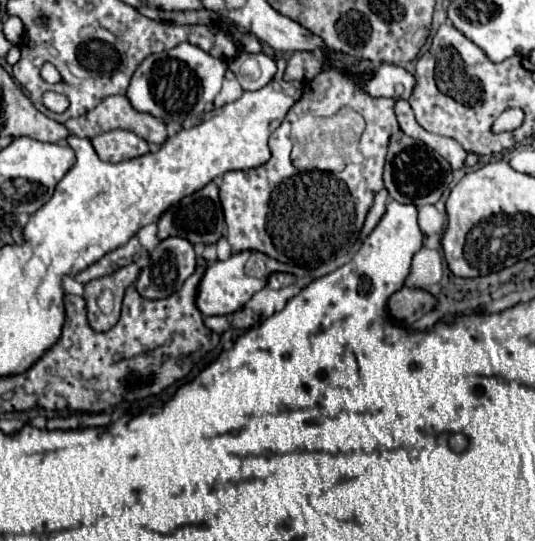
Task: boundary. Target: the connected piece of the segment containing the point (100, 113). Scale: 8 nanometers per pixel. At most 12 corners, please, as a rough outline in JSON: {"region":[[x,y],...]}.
{"region":[[124,95],[66,123],[78,137],[92,139],[128,129],[148,143],[166,141],[166,125],[132,109]]}

